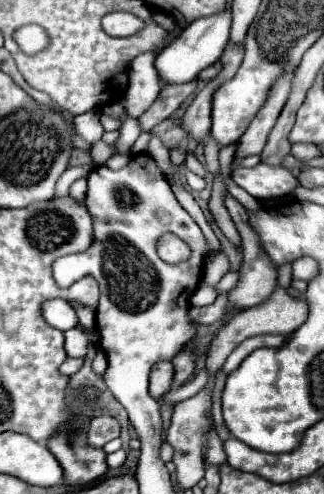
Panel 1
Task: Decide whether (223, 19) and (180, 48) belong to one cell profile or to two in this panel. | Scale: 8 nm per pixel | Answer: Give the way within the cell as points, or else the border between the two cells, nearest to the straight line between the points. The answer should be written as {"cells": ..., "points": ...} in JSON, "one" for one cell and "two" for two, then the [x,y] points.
{"cells":"one","points":[[188,56]]}

